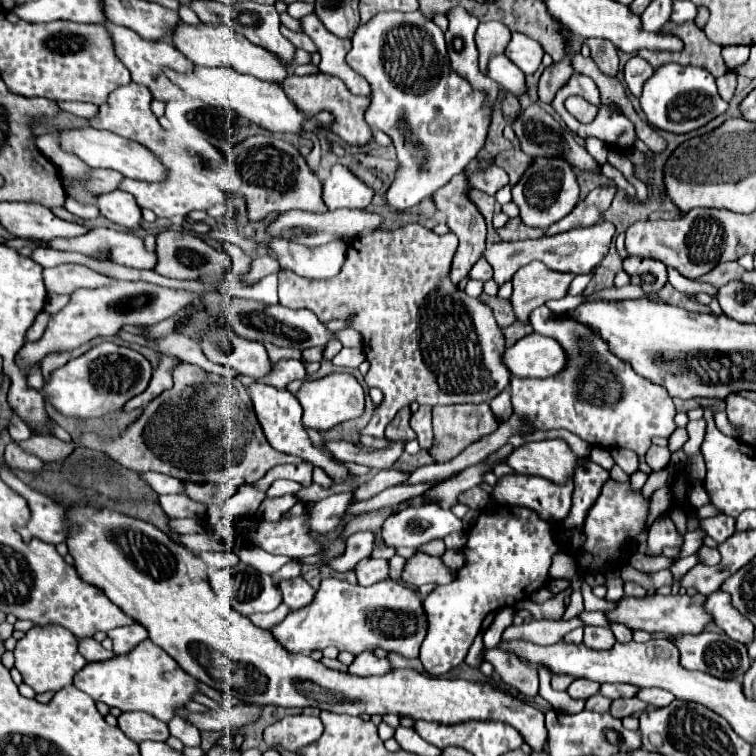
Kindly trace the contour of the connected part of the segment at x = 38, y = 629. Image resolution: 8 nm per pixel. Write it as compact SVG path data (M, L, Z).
M35 625L17 641L15 647L15 667L23 677L23 683L33 687L37 693L59 691L73 681L73 675L83 669L87 661L77 651L77 637L69 633L63 625Z

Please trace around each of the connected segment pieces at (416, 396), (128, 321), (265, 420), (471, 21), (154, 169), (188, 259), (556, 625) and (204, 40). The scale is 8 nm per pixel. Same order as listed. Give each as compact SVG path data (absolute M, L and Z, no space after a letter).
M411 223L395 231L373 231L353 239L349 243L347 265L335 279L311 281L289 269L279 269L279 303L283 307L307 307L323 325L333 319L347 319L351 315L351 327L363 335L363 351L369 361L365 383L369 387L379 387L385 399L375 409L375 415L361 434L383 439L387 423L401 407L411 405L413 401L419 405L479 403L491 401L509 385L511 373L501 363L505 339L493 319L491 309L479 299L469 301L469 297L449 281L449 267L455 249L457 237L453 233L439 237L431 229Z
M115 281L111 285L99 289L77 289L71 295L71 301L65 309L51 315L49 325L39 341L25 341L25 345L17 353L17 365L21 369L29 369L29 365L41 361L51 351L71 351L93 337L115 335L123 325L155 325L179 309L195 301L197 295L179 289L165 289L159 285L143 283L143 281Z
M259 381L251 383L247 389L249 389L249 397L253 401L257 419L261 423L263 433L265 433L267 441L271 443L271 447L275 447L277 451L287 453L287 455L303 457L305 461L321 467L335 481L347 481L349 479L349 471L343 465L331 461L327 455L323 455L321 451L317 451L315 447L311 447L311 441L309 441L307 433L303 429L303 423L301 423L303 409L301 409L301 405L299 405L299 401L297 401L297 397L293 393L289 393L287 389L273 389L271 385L261 385Z
M453 9L449 15L449 29L445 33L447 41L448 57L451 59L451 67L457 75L465 77L473 89L481 89L481 93L487 93L489 101L493 97L499 97L499 85L487 79L485 75L477 73L477 47L473 41L475 29L479 25L477 17L469 15L465 9Z
M93 127L67 129L61 137L61 145L65 151L81 157L89 167L115 169L115 171L121 171L125 177L139 179L139 181L165 181L165 165L161 165L161 161L157 161L157 157L153 157L149 149L145 149L143 145L137 145L137 141L117 137L115 133L93 129Z
M161 231L161 233L157 233L155 253L157 253L157 265L153 271L157 271L163 277L171 277L171 279L197 279L199 275L221 273L231 267L231 257L225 251L213 249L203 239L199 239L187 231Z
M571 617L567 621L525 621L521 625L509 625L503 631L505 641L513 641L513 639L525 639L525 641L533 641L535 645L553 645L557 641L563 639L563 635L567 635L569 631L577 629L577 627L585 627L585 623L579 617Z
M181 23L179 29L175 29L173 33L173 45L195 65L201 67L231 67L237 73L245 73L245 75L253 75L259 77L261 81L271 81L271 83L283 83L285 77L291 75L291 65L281 63L279 57L273 57L273 53L269 53L267 49L261 49L257 45L253 45L247 37L243 37L241 33L235 33L233 29L229 29L229 25L187 25Z

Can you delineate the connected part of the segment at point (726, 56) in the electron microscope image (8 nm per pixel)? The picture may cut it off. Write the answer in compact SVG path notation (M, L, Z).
M737 45L737 47L723 47L723 61L729 69L729 73L735 73L737 67L747 63L749 59L749 47L747 45Z

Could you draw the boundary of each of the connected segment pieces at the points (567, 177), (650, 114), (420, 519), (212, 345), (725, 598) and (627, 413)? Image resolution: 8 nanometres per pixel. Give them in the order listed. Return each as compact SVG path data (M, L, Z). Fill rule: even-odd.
M535 159L521 181L513 187L513 203L519 207L521 221L527 227L547 229L555 221L563 219L579 199L579 185L571 165L563 159Z
M667 63L655 69L653 77L645 81L639 101L647 121L671 133L689 133L699 129L727 109L727 103L717 93L715 77L709 71L699 67L681 67L677 63Z
M423 505L417 509L403 509L395 517L385 519L381 533L387 547L417 549L431 539L443 539L445 535L461 529L463 521L451 511L445 511L439 505Z
M213 329L201 339L201 349L209 361L231 367L239 375L253 379L261 379L273 369L273 361L267 357L263 343L245 341L231 329Z
M717 589L707 595L705 599L705 611L713 617L713 623L721 627L731 639L749 643L753 639L753 623L747 621L747 617L741 617L737 609L733 609L729 601L729 593Z
M545 305L533 309L529 321L535 333L553 337L569 353L569 365L547 379L511 377L513 415L525 425L539 431L567 429L589 445L603 449L625 447L637 455L647 453L651 437L669 437L673 433L677 427L673 421L675 405L665 387L653 385L653 381L637 375L627 361L619 361L609 353L609 345L593 329L571 317L561 317Z

